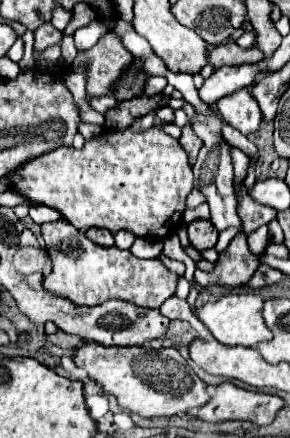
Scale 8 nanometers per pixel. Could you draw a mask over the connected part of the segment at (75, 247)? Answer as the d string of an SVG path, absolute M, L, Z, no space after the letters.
M67 221L43 223L41 235L53 261L53 271L43 279L43 287L77 305L99 305L109 299L123 299L139 307L155 309L175 293L177 273L171 273L159 259L139 259L115 245L101 247Z

